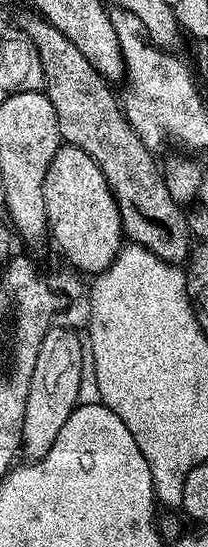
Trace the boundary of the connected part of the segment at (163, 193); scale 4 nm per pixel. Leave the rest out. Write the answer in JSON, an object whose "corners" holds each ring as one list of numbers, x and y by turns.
{"corners":[[33,16,17,19,16,25,26,33,28,39,35,45,36,51,39,52,40,63,43,64,44,92,58,116,58,126,63,142,72,147,80,147,80,151,84,151,84,155,92,158,100,167,100,171,104,171,104,177,108,179,108,185,122,216,123,232,133,244,152,251,152,255,156,255,161,261,185,262,192,252,192,244,190,245,192,225,186,222,186,217,182,214,185,213,183,206,179,205,168,191,163,170,161,168,158,170,158,165,154,162,155,154,142,142,140,135,136,135,136,131,128,123,119,98,117,101,113,91,110,90,113,89,111,82,104,80,96,71,96,67,92,67,92,63,84,59,76,43,60,35,60,31,56,31,56,27,52,27,52,23,48,23,45,17]]}

